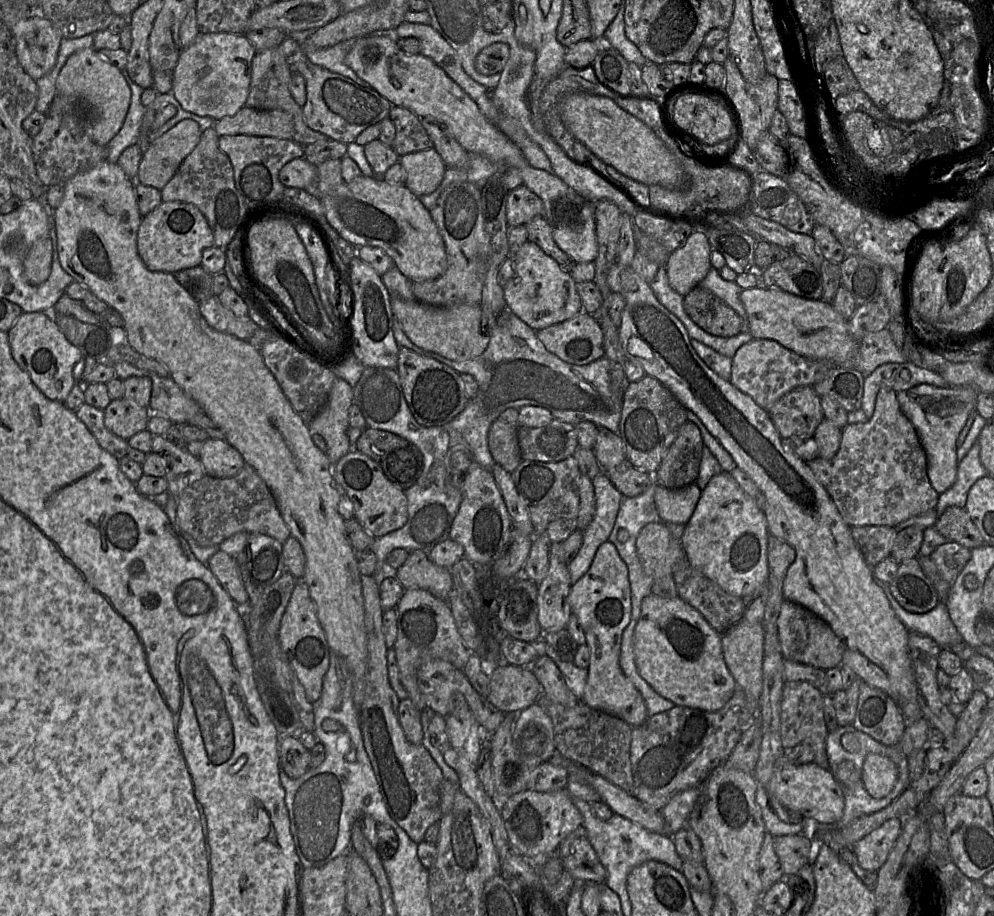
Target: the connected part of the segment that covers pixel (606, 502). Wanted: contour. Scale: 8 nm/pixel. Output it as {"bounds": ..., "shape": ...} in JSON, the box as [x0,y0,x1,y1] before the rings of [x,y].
{"bounds":[568,471,622,584],"shape":[[[605,471],[593,479],[595,494],[595,515],[583,530],[582,546],[576,557],[568,564],[571,584],[575,584],[589,569],[598,547],[608,538],[613,529],[622,498]]]}

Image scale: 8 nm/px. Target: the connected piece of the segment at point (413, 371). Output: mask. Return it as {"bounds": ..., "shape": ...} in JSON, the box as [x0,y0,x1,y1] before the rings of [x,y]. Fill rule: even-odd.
{"bounds":[397,347,469,427],"shape":[[[399,347],[397,373],[407,405],[421,426],[436,427],[450,422],[464,410],[469,401],[458,372],[406,347]]]}

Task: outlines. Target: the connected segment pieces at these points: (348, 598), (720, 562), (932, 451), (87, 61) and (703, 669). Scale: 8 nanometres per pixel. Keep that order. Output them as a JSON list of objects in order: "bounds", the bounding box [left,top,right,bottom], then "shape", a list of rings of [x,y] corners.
[{"bounds":[54,159,368,713],"shape":[[[107,159],[102,161],[101,163],[99,163],[97,166],[95,166],[94,168],[83,172],[83,173],[79,173],[75,176],[73,176],[71,179],[69,179],[66,183],[63,184],[63,188],[64,188],[64,195],[63,195],[63,200],[61,202],[61,204],[59,205],[59,207],[57,207],[56,209],[54,209],[54,224],[55,224],[55,229],[56,229],[56,236],[57,236],[57,251],[58,251],[58,257],[59,257],[59,261],[60,264],[62,266],[62,268],[74,278],[74,281],[79,282],[83,285],[85,285],[91,292],[93,292],[99,299],[101,299],[102,301],[106,302],[108,304],[109,307],[112,307],[114,309],[116,309],[122,316],[123,320],[124,320],[124,330],[125,330],[125,338],[126,338],[126,342],[137,352],[145,355],[148,358],[152,358],[155,360],[158,360],[159,362],[161,362],[169,371],[170,373],[170,377],[183,389],[183,391],[190,396],[193,400],[195,400],[202,408],[202,410],[211,418],[211,420],[217,424],[217,426],[224,432],[225,435],[225,440],[234,448],[236,448],[243,456],[245,462],[247,464],[249,464],[250,466],[252,466],[255,471],[257,472],[257,474],[263,479],[263,481],[265,482],[265,484],[267,485],[267,487],[269,488],[271,494],[273,495],[275,502],[277,504],[277,507],[279,509],[279,512],[284,520],[284,522],[286,523],[286,525],[288,526],[291,536],[293,536],[294,538],[296,538],[299,543],[301,544],[303,551],[304,551],[304,555],[305,555],[305,572],[303,575],[303,580],[306,582],[306,584],[308,585],[308,589],[309,589],[309,593],[311,596],[311,599],[313,600],[316,609],[317,609],[317,617],[319,619],[319,622],[324,630],[326,639],[327,639],[327,643],[328,646],[330,648],[330,652],[336,653],[337,655],[341,656],[342,658],[344,658],[344,660],[347,663],[347,666],[349,668],[350,674],[351,674],[351,680],[352,680],[352,687],[353,687],[353,702],[354,705],[357,709],[359,709],[359,713],[360,713],[360,708],[361,705],[363,704],[364,698],[365,698],[365,686],[366,686],[366,673],[367,673],[367,663],[368,663],[368,648],[367,648],[367,632],[366,632],[366,626],[365,626],[365,609],[364,609],[364,599],[363,599],[363,595],[362,595],[362,582],[361,582],[361,576],[362,574],[359,572],[358,570],[358,563],[356,561],[355,558],[355,550],[353,549],[352,545],[350,544],[350,542],[347,539],[346,536],[346,531],[345,531],[345,520],[343,519],[343,517],[340,515],[339,510],[338,510],[338,503],[340,500],[340,497],[342,494],[344,494],[343,489],[341,488],[341,486],[339,486],[333,476],[332,473],[332,465],[326,455],[326,453],[323,453],[322,451],[320,451],[316,445],[313,443],[312,438],[311,438],[311,434],[310,434],[310,430],[308,428],[308,424],[306,424],[302,418],[295,412],[295,410],[293,409],[291,403],[289,402],[289,400],[287,399],[287,397],[285,396],[285,394],[283,393],[280,385],[278,384],[277,380],[275,379],[274,375],[272,374],[272,372],[268,369],[268,367],[265,365],[262,355],[259,351],[259,348],[255,347],[254,345],[252,345],[249,341],[247,340],[243,340],[243,339],[239,339],[238,337],[231,335],[231,334],[227,334],[224,332],[220,332],[215,330],[214,328],[212,328],[206,321],[206,319],[203,317],[203,315],[200,312],[200,307],[199,307],[199,302],[197,302],[191,295],[190,293],[184,288],[182,287],[178,281],[175,279],[175,277],[173,276],[172,273],[168,273],[168,272],[163,272],[163,271],[150,271],[147,269],[147,267],[145,266],[144,262],[142,261],[142,259],[140,258],[139,254],[138,254],[138,250],[137,250],[137,232],[138,232],[138,228],[142,219],[142,215],[139,213],[137,204],[136,204],[136,200],[135,200],[135,196],[134,196],[134,182],[130,180],[124,173],[124,171],[121,169],[121,167],[117,164],[117,163],[111,163],[109,162]]]},{"bounds":[680,472,768,598],"shape":[[[729,472],[714,475],[702,490],[685,525],[680,544],[693,568],[730,595],[743,598],[762,587],[768,578],[768,529],[764,513]]]},{"bounds":[897,384,977,494],"shape":[[[919,384],[897,393],[901,412],[916,430],[919,441],[925,451],[927,475],[938,494],[944,493],[957,476],[957,437],[964,427],[968,416],[975,411],[977,394],[974,387],[950,386],[938,388],[928,384]]]},{"bounds":[56,47,130,146],"shape":[[[93,47],[72,54],[56,80],[57,96],[76,99],[89,118],[87,134],[93,142],[106,146],[120,130],[130,103],[130,89],[121,71]]]},{"bounds":[633,593,737,712],"shape":[[[651,593],[642,600],[633,648],[639,675],[676,706],[715,712],[728,702],[737,688],[724,662],[721,635],[680,597],[666,599]]]}]

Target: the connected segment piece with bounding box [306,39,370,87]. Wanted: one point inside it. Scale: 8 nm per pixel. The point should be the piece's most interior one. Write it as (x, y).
(332, 58)

